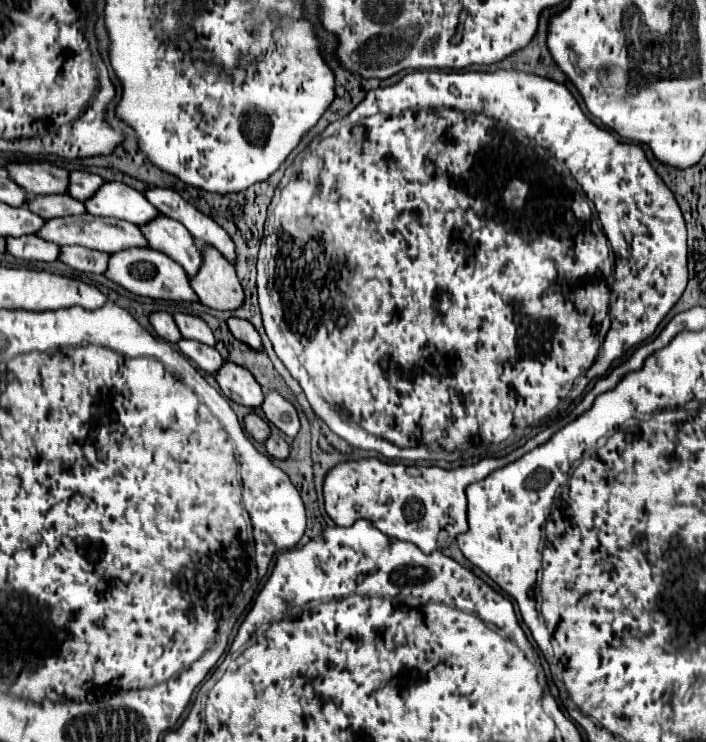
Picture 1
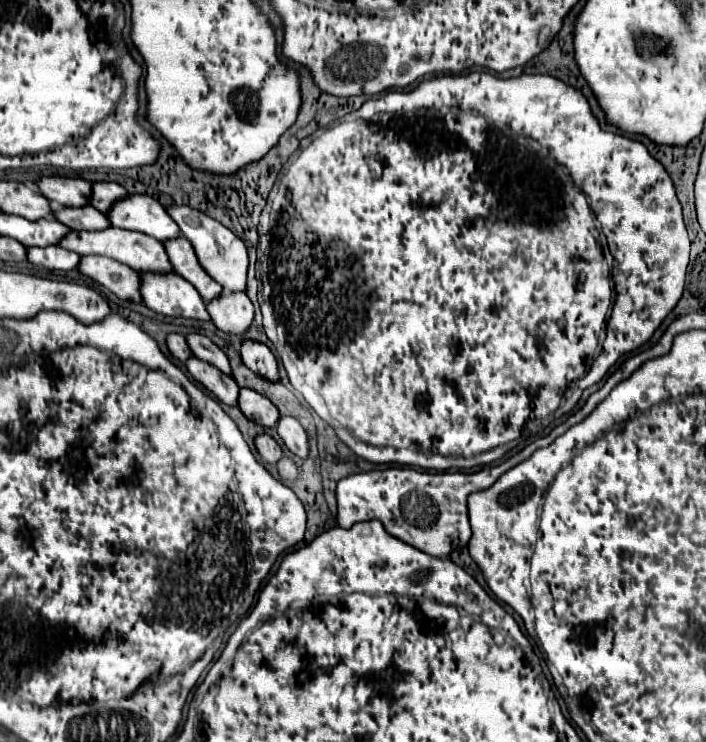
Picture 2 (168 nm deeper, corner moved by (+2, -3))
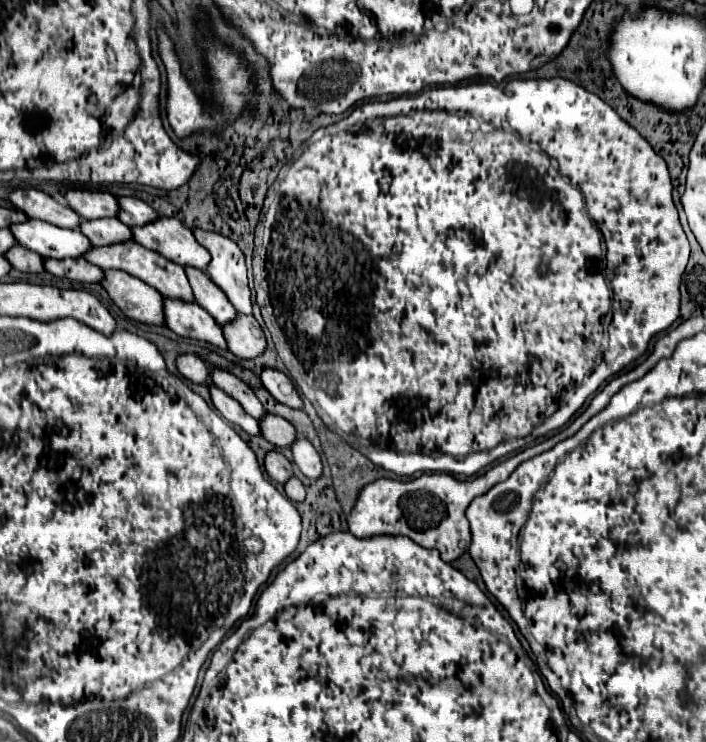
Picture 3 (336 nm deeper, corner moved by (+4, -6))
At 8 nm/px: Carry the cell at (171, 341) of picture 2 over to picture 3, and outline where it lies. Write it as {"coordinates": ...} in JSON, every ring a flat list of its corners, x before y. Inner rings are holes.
{"coordinates":[[192,353,180,355,178,361,176,361,176,365,178,365,178,371,180,371,188,381,192,381,192,383,206,385,206,383,210,381,210,373,208,373,210,369,208,369,208,365,206,365,200,357,196,357,196,355,192,355]]}

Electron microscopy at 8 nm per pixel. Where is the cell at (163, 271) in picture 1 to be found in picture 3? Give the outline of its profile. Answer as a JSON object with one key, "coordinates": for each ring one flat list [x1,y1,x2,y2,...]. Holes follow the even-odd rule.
{"coordinates":[[166,299,164,313,168,327,176,335,228,349,222,327,198,303,180,303,176,299]]}

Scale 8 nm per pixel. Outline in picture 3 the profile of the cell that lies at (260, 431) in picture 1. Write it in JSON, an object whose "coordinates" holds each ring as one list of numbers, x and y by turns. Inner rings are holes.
{"coordinates":[[270,451,266,455,266,461,264,461,264,467,266,467,266,473,272,481,284,485,292,475,294,475,294,469,292,469,292,463,278,451]]}

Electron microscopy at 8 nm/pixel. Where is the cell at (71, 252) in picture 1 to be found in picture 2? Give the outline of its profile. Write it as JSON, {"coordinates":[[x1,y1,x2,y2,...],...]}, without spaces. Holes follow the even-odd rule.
{"coordinates":[[82,256,78,270,94,282,104,284,104,288,120,300,142,302,138,292,138,274,126,268,126,264,118,264,118,260,110,260,106,256]]}

